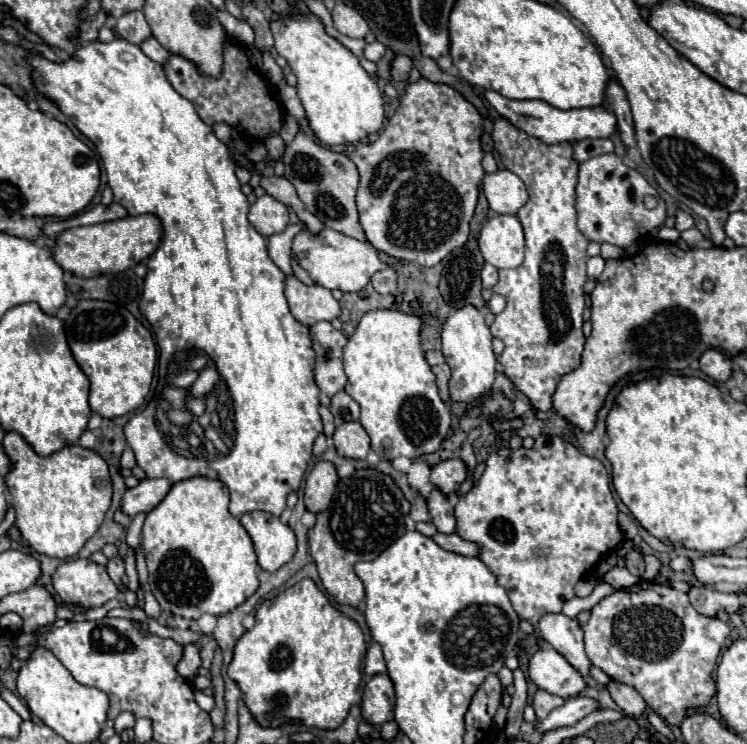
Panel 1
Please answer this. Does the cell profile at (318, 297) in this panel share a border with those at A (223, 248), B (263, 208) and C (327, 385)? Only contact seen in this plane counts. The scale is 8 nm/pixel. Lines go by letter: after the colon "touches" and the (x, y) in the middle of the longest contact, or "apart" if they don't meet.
A: touches (289, 307)
B: apart
C: touches (319, 321)

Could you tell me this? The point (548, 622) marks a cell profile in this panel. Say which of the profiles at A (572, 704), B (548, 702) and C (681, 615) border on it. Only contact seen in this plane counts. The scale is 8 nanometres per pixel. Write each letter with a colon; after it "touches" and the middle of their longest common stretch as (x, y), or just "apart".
A: apart
B: apart
C: touches (584, 648)

